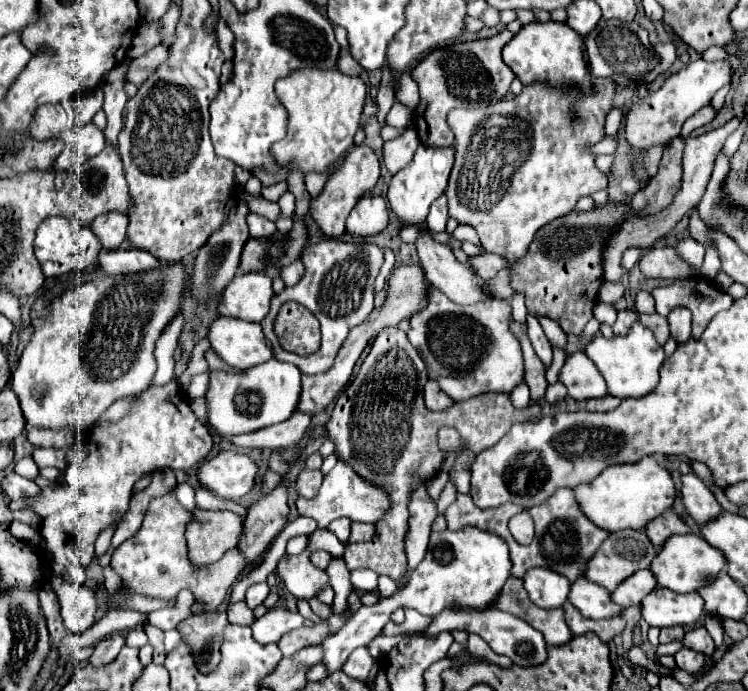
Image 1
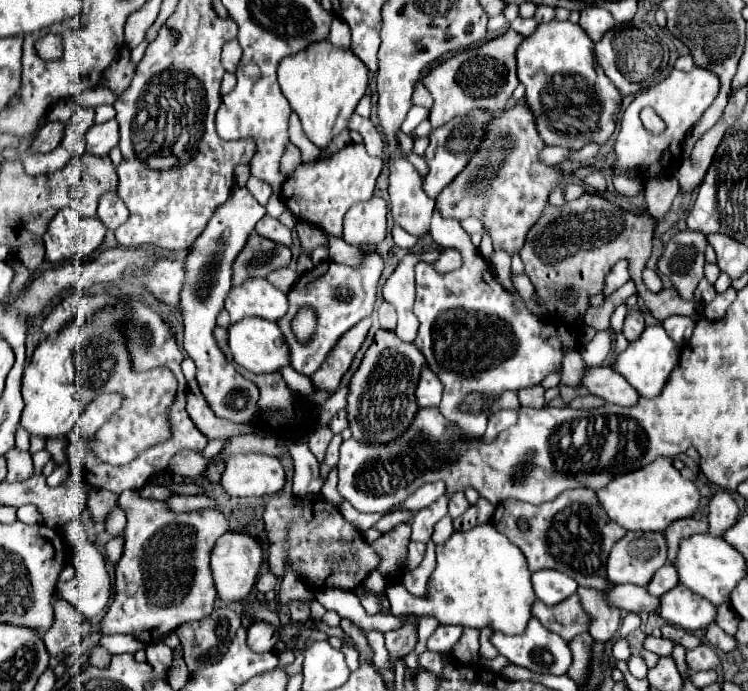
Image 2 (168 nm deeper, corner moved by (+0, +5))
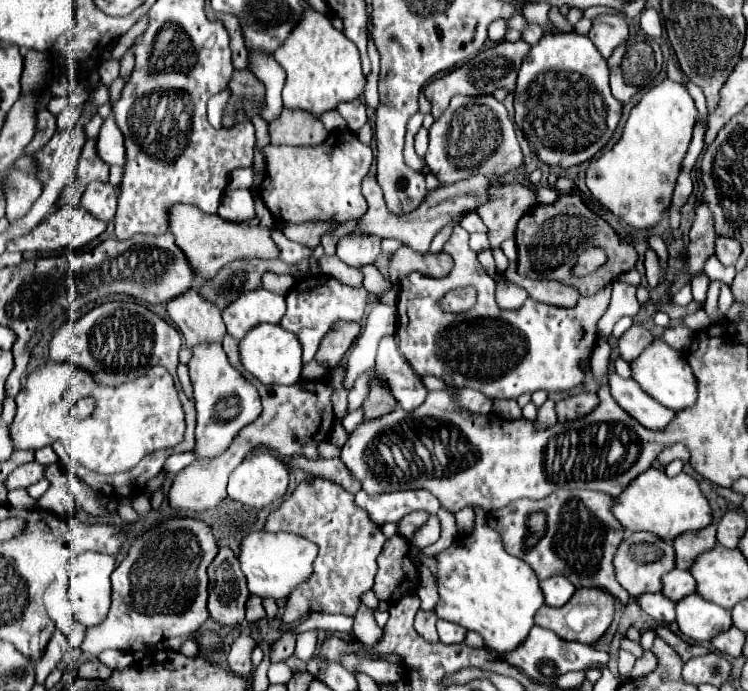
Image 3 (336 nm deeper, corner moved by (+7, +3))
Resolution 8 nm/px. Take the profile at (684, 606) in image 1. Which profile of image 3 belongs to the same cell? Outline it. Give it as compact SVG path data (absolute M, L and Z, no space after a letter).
M692 593L676 603L676 623L680 633L702 643L726 631L732 625L732 617L728 609L708 603L700 595Z

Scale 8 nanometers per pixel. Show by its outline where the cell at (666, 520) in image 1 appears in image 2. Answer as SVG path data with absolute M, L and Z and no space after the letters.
M681 519L681 521L675 521L673 525L669 525L665 531L667 547L669 547L669 561L671 563L675 561L681 539L687 539L689 535L695 535L695 533L707 533L707 531L709 531L709 523L699 521L699 519Z

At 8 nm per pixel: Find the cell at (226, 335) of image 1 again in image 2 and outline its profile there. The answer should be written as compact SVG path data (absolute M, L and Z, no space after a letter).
M247 317L239 323L233 323L229 327L229 347L233 351L235 363L251 373L279 373L289 365L289 345L277 323L269 323L267 319Z

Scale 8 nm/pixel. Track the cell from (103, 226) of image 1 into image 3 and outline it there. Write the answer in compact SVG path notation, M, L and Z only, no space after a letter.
M90 183L82 195L82 207L104 223L114 223L116 217L116 187L110 183Z

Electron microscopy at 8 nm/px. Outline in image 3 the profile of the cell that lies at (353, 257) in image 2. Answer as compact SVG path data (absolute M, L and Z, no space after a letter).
M362 265L360 273L364 275L364 287L374 295L384 295L392 287L392 283L384 279L374 265Z

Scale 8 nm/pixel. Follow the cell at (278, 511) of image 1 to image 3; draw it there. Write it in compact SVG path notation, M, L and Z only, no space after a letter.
M220 547L218 555L208 567L210 617L222 625L238 625L244 621L244 603L250 595L246 589L246 577L240 569L238 557L228 549Z

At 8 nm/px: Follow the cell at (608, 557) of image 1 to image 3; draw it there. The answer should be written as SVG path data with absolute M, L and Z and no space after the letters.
M634 533L624 537L614 555L616 581L630 593L630 597L638 597L638 593L658 593L662 589L660 577L670 569L674 569L674 549L668 541L654 537L652 533Z

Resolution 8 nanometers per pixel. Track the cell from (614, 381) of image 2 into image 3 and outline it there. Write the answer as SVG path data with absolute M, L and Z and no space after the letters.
M610 373L610 391L614 401L646 429L660 431L674 417L672 409L666 409L650 395L646 395L634 379L622 379L620 375Z

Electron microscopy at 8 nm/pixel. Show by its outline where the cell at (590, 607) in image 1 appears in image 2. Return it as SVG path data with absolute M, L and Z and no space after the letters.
M615 585L605 593L607 601L627 613L655 613L659 597L649 595L645 587L637 585Z

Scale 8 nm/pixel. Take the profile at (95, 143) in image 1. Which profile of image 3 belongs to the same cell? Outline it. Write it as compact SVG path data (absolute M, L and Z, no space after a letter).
M108 117L100 129L96 137L96 153L108 165L122 165L124 145L122 145L122 133L114 117Z

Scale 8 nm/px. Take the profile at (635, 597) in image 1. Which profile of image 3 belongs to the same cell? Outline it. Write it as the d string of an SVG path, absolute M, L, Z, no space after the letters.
M672 569L662 577L662 593L672 601L680 601L694 591L694 577L690 577L688 571Z

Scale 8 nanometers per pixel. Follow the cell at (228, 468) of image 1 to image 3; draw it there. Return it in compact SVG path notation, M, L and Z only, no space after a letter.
M250 455L230 475L228 497L250 507L266 507L284 497L288 467L272 455Z

